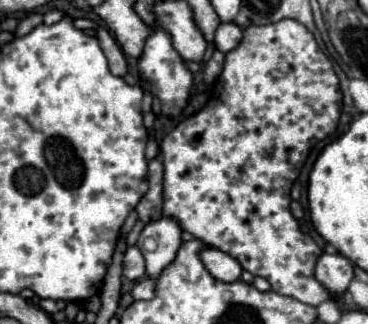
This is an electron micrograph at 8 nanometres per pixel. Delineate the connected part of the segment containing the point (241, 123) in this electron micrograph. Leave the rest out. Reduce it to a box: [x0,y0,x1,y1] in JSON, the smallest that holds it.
[161,19,339,307]

